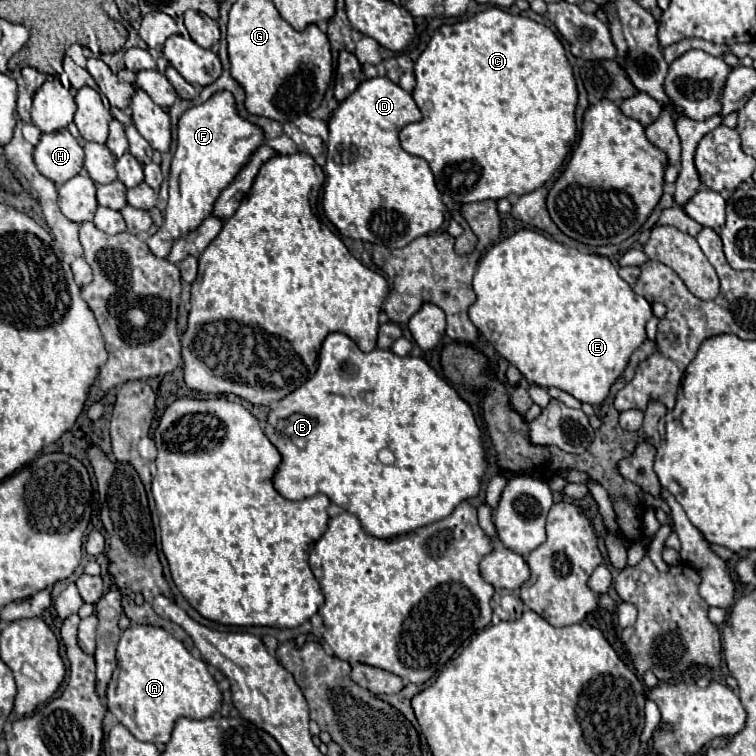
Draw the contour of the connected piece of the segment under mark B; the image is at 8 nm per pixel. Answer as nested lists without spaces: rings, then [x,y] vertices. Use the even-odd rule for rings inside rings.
[[[345,333],[327,335],[325,343],[323,343],[323,349],[321,349],[321,355],[319,355],[317,373],[305,385],[301,385],[299,389],[295,389],[293,393],[289,393],[285,399],[281,399],[277,403],[277,407],[267,417],[265,435],[271,439],[271,443],[283,455],[283,463],[281,463],[273,483],[275,483],[275,489],[285,499],[299,501],[299,499],[307,499],[307,497],[313,497],[317,493],[323,493],[333,503],[337,503],[341,509],[353,513],[361,521],[361,527],[369,535],[379,537],[379,539],[389,539],[389,537],[395,537],[395,535],[411,533],[419,527],[425,527],[425,525],[431,525],[439,519],[445,519],[447,515],[453,513],[453,509],[461,501],[467,501],[467,499],[479,495],[481,481],[483,481],[485,471],[487,471],[487,457],[485,457],[485,449],[483,449],[481,429],[475,421],[475,415],[473,415],[471,407],[457,395],[457,391],[445,379],[441,379],[437,375],[437,371],[433,367],[429,367],[421,357],[411,357],[411,355],[399,357],[391,349],[385,349],[385,351],[383,349],[373,349],[373,351],[365,353]]]

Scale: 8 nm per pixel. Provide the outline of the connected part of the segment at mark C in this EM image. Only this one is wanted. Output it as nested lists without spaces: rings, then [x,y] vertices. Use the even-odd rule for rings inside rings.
[[[489,7],[477,15],[473,15],[467,21],[459,21],[455,25],[441,25],[435,35],[431,37],[427,49],[421,53],[421,57],[417,59],[417,93],[413,89],[413,99],[419,107],[419,111],[423,113],[423,121],[419,123],[411,123],[407,127],[401,129],[401,147],[417,157],[423,157],[433,175],[435,175],[435,183],[439,187],[441,193],[449,193],[453,197],[455,203],[477,203],[477,201],[487,201],[487,199],[503,199],[511,193],[515,195],[525,195],[531,193],[535,189],[539,189],[543,183],[547,183],[553,173],[563,165],[571,145],[575,143],[577,137],[577,123],[575,123],[575,107],[577,107],[577,85],[575,85],[575,77],[571,71],[571,65],[565,57],[565,49],[561,45],[561,41],[557,39],[557,35],[543,23],[537,23],[529,17],[521,17],[521,15],[511,15],[499,7]]]

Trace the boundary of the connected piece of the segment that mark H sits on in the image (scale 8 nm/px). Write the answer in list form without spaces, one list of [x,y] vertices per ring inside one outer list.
[[[69,129],[43,133],[33,151],[35,165],[41,175],[61,185],[83,169],[83,149]]]

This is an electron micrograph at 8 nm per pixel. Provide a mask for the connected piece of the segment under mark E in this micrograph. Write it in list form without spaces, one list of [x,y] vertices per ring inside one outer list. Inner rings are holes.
[[[521,229],[515,235],[503,239],[501,243],[493,245],[485,257],[481,259],[475,275],[473,275],[473,289],[477,293],[477,301],[469,307],[469,319],[473,321],[473,325],[483,333],[483,337],[497,349],[499,355],[503,355],[511,365],[515,365],[529,383],[539,385],[539,387],[559,387],[567,393],[571,393],[575,399],[579,399],[581,403],[591,403],[591,405],[601,405],[605,401],[605,397],[609,395],[611,385],[617,381],[617,377],[625,371],[631,353],[647,339],[645,335],[645,323],[653,317],[651,305],[647,303],[645,297],[637,295],[617,273],[615,265],[601,255],[593,255],[593,253],[581,253],[573,247],[567,247],[563,243],[557,243],[555,239],[549,239],[533,229]]]

